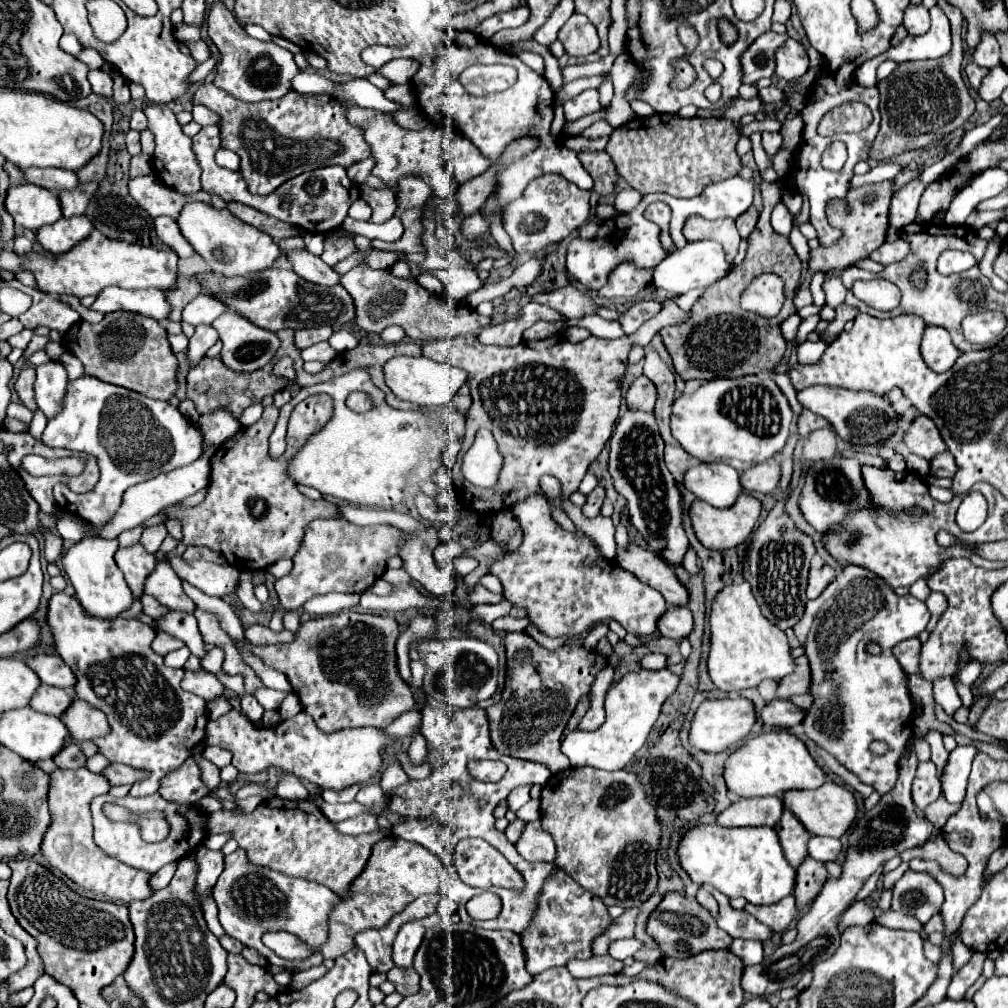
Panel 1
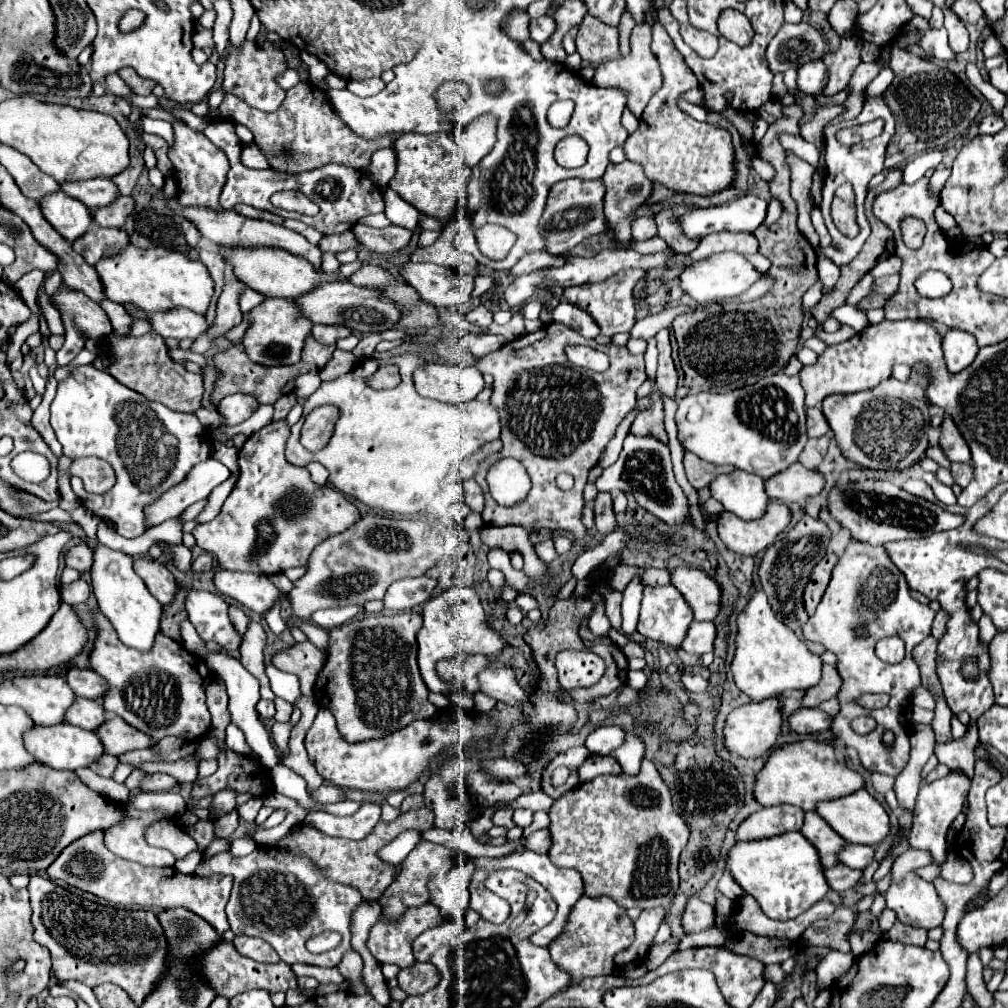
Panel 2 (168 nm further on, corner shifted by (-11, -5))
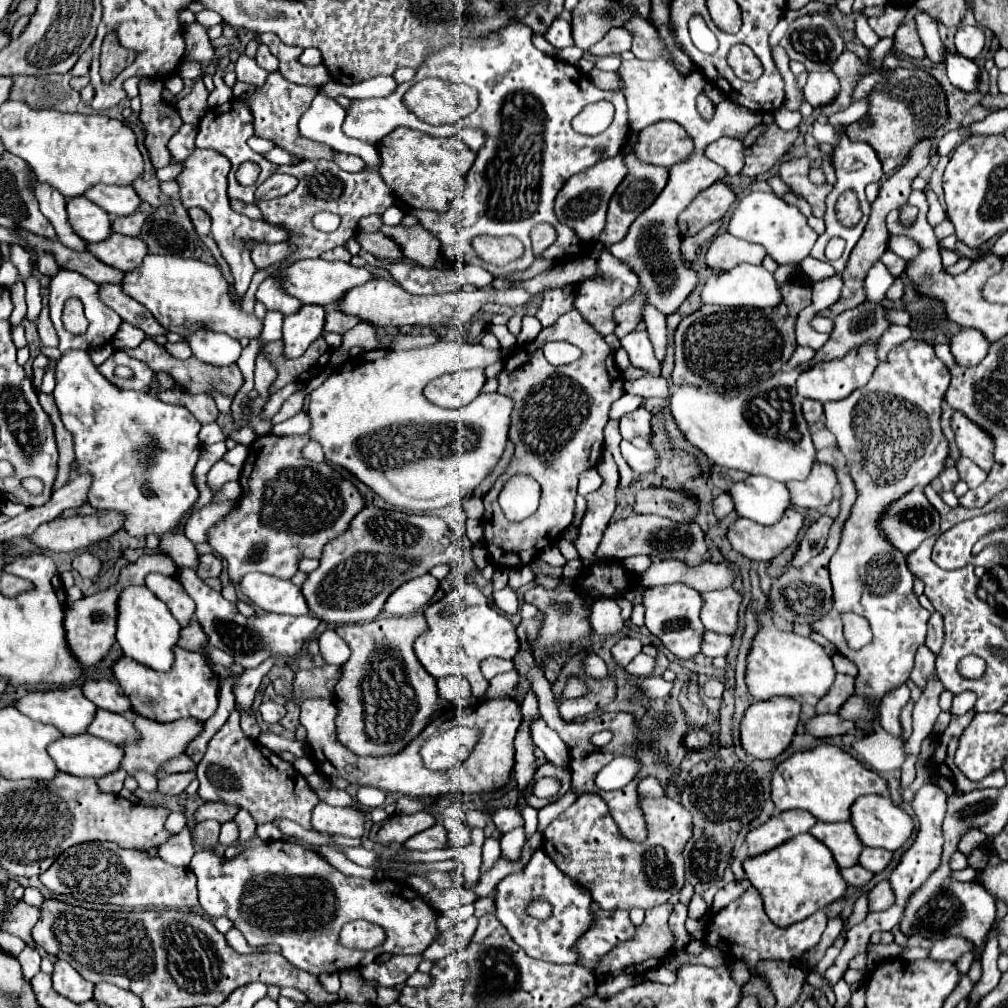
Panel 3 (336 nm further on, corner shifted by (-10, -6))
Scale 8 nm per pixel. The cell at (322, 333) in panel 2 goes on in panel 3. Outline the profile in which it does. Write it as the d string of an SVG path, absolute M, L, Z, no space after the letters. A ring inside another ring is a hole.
M334 308L326 314L326 332L336 332L336 334L344 334L346 330L354 328L356 324L360 322L360 318L354 318L354 316L348 316L344 314L342 310Z

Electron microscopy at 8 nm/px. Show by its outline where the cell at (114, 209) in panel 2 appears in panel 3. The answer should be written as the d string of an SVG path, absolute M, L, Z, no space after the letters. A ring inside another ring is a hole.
M144 202L136 214L116 218L112 222L112 230L118 232L118 234L124 234L124 236L140 236L142 226L146 224L146 220L150 218L152 212L154 212L154 208L148 202Z

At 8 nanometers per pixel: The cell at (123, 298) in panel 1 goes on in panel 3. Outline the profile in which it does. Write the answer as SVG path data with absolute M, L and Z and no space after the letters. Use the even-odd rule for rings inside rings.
M196 330L186 340L194 356L212 366L232 366L238 362L242 352L242 346L238 340L210 330Z

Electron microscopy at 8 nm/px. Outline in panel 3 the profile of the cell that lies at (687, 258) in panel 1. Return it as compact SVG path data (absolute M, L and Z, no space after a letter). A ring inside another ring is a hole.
M740 264L728 272L716 272L708 278L702 300L704 304L718 304L718 306L778 306L778 300L782 298L780 286L774 280L772 272L768 272L764 266L752 266L752 264Z

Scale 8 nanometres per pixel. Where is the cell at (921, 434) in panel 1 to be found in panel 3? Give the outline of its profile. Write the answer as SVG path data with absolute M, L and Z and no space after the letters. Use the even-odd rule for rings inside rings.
M954 412L952 428L962 456L974 460L982 470L990 472L994 464L994 442L990 442L990 434L986 434L986 430L982 430L976 422L970 422L970 418L962 412Z

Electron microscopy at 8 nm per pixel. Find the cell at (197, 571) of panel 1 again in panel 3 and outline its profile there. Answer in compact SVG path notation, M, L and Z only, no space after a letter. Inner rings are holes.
M246 574L240 582L242 594L248 596L254 606L276 612L276 614L310 614L310 608L306 606L306 598L302 596L302 590L294 586L290 580L274 578L268 574Z

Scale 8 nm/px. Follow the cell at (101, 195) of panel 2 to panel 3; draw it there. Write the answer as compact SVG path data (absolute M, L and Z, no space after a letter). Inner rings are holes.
M96 184L86 192L86 198L90 198L94 204L104 208L110 216L130 216L138 212L142 200L136 194L132 186L106 186Z

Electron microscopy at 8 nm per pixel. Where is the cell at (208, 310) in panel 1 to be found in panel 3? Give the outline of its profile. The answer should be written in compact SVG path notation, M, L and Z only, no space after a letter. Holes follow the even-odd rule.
M268 278L260 284L258 292L256 292L256 300L260 300L262 304L266 304L268 310L276 308L276 310L282 310L284 314L294 314L300 310L302 304L298 304L294 300L294 296L288 296L284 292L284 288L280 286L280 280L278 278Z

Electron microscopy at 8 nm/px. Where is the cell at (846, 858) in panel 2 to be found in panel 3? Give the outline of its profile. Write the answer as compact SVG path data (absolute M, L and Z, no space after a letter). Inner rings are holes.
M864 848L860 854L860 864L870 872L882 872L892 862L892 852L884 848Z

